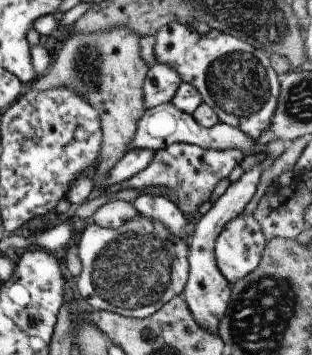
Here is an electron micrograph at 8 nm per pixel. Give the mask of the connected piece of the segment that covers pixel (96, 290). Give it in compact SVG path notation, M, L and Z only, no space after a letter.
M140 213L116 229L103 228L96 223L88 225L80 233L78 253L80 273L76 276L76 294L83 305L92 310L106 310L127 318L144 319L159 312L165 303L182 295L189 278L189 240L179 238L163 226L162 222L146 224Z

